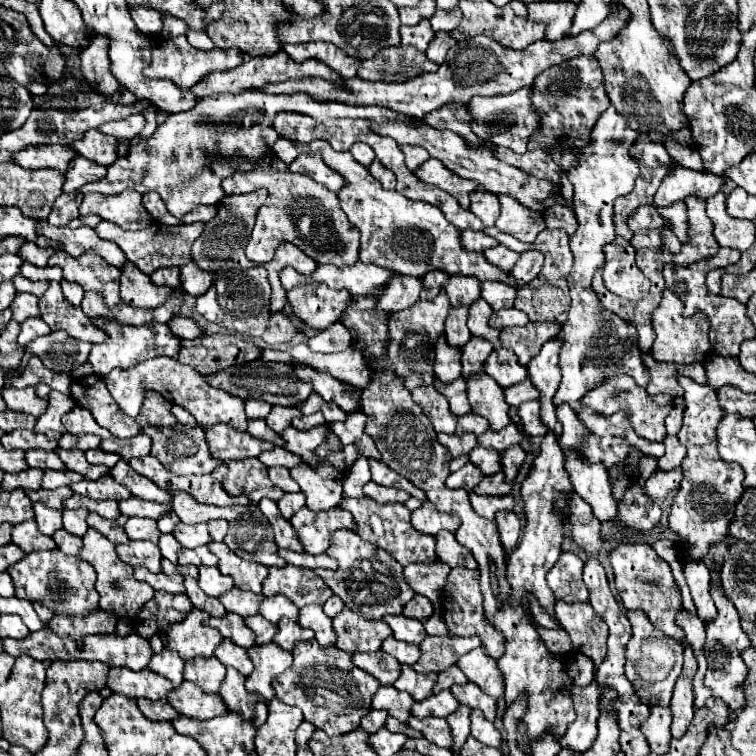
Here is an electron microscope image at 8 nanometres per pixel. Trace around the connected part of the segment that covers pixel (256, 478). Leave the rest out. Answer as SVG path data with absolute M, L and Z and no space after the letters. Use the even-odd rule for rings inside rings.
M257 458L221 462L213 470L213 478L217 478L223 484L227 494L247 494L253 500L253 504L259 504L263 496L269 496L271 500L279 500L283 496L283 490L279 490L269 480L267 466L263 466Z

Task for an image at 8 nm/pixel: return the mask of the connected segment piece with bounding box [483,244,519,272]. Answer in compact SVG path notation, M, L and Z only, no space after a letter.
M499 244L499 246L495 246L495 248L489 248L489 250L485 250L483 252L485 254L485 258L491 262L491 264L495 264L495 266L499 266L501 270L511 270L513 266L515 266L515 262L519 260L519 252L513 252L513 250L509 250L507 246L503 246L503 244Z

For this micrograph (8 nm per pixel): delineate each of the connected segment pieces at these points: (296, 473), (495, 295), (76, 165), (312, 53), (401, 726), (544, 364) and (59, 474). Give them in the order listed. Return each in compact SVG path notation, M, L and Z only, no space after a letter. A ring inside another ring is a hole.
M333 432L331 438L327 438L327 442L319 446L319 450L315 450L315 456L319 458L319 464L315 468L305 462L291 468L291 478L301 486L301 492L307 496L307 508L315 512L331 510L343 498L343 474L339 474L339 470L335 470L335 466L325 460L331 450L339 450L339 440Z
M483 282L481 284L481 298L485 298L495 312L503 310L503 308L513 308L515 294L517 294L515 288L501 284L501 282Z
M73 158L69 168L67 168L67 180L63 184L63 192L75 192L79 190L79 186L89 184L89 182L97 182L99 178L103 178L103 174L107 174L105 166L99 166L87 158Z
M303 42L303 44L287 44L283 46L283 52L291 56L295 62L305 62L309 58L315 58L335 72L339 72L345 80L357 76L359 58L351 58L349 54L343 54L337 46L331 46L327 42Z
M387 718L387 726L385 726L389 732L401 732L401 734L405 734L405 736L409 736L409 738L421 738L421 734L417 732L417 730L413 730L413 728L409 728L405 722L399 722L397 718Z
M547 342L545 348L529 362L529 378L535 384L535 388L541 392L541 420L543 424L561 436L561 424L555 418L555 406L553 406L553 394L559 388L561 372L559 372L559 342Z
M45 470L41 488L59 488L59 486L69 486L73 482L73 474L69 470Z

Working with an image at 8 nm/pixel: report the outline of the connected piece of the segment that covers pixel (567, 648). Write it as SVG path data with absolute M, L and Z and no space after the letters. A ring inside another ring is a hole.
M531 618L531 624L537 628L537 632L539 632L539 638L545 642L545 646L547 646L547 650L551 652L551 654L571 654L573 652L573 646L571 646L571 640L569 640L569 636L567 636L567 632L565 630L547 630L547 628L543 628L543 626L539 626L539 624L535 624L533 622L533 618Z

